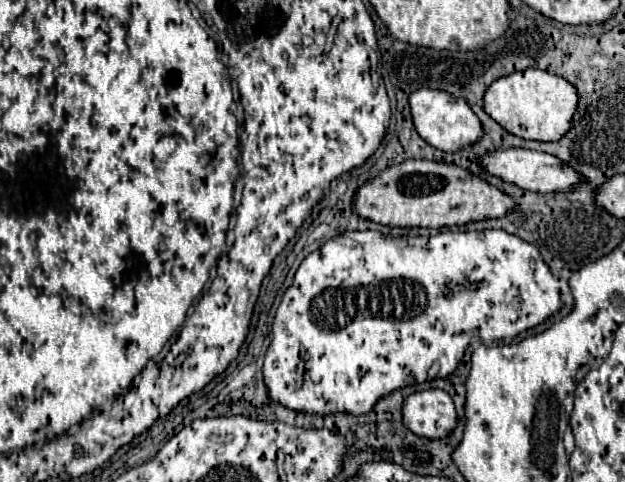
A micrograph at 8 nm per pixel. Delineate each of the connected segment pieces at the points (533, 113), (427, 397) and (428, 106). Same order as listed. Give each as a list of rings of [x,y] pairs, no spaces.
[[[536,68],[502,76],[494,80],[484,94],[484,112],[494,122],[498,122],[514,136],[540,142],[560,140],[566,134],[576,104],[578,96],[570,82],[566,82],[556,74],[548,74]]]
[[[424,390],[410,394],[402,406],[404,426],[422,438],[444,438],[456,426],[452,398],[444,390]]]
[[[420,88],[414,90],[408,96],[412,122],[416,132],[422,140],[426,140],[430,146],[444,150],[444,152],[456,152],[472,142],[476,142],[482,136],[482,126],[476,114],[470,110],[470,106],[462,98],[454,98],[448,92],[432,90],[432,88]]]

